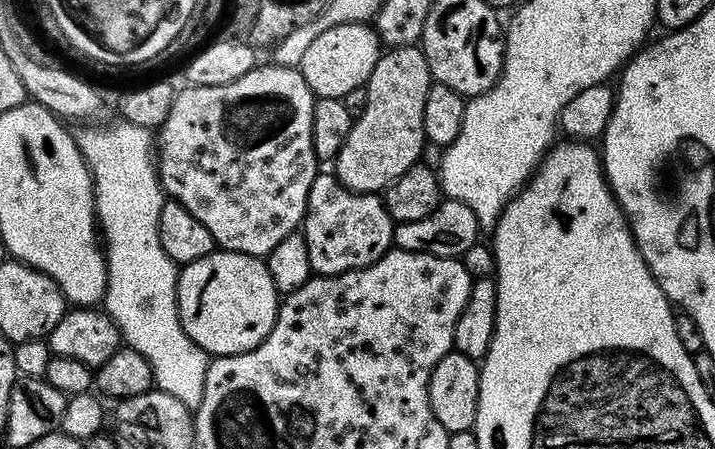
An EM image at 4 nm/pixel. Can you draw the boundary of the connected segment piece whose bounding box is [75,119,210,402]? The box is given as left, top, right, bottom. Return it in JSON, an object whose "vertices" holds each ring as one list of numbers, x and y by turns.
{"vertices":[[117,119,115,123,108,124,105,128,84,126,81,127,84,128,81,132,75,133,76,145,84,155,86,166,92,175,92,187,96,194,96,219,102,233,104,263,108,266,102,308,116,324,123,343,138,350,138,354,142,354,142,358,150,362,153,377,164,376,163,391,185,402,199,402,206,386,210,357,189,338,182,326,176,305,178,266,168,257,166,250,162,250,162,242,158,238,158,214,162,214,166,193,156,171,154,136,149,129,134,126,125,120]]}

